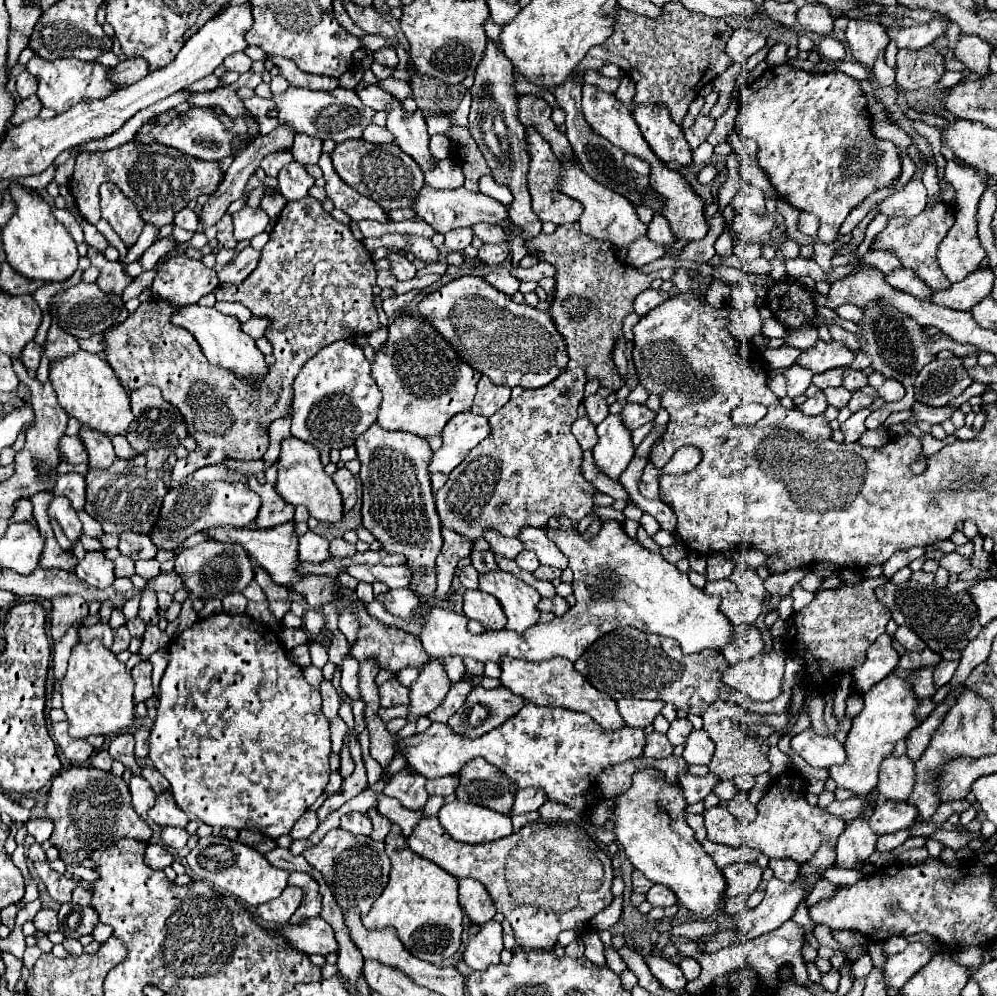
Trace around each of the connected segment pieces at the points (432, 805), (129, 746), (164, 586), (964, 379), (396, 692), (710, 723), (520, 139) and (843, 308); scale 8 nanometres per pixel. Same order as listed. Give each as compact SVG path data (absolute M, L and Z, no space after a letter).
M429 796L427 804L425 804L425 808L423 808L425 816L435 816L443 804L445 804L445 798L441 798L441 796Z
M123 732L119 736L115 736L109 744L109 754L113 760L119 760L123 762L127 768L133 770L133 774L141 774L141 768L137 766L135 762L135 754L133 754L133 746L135 746L135 740L133 740L133 734L131 732Z
M161 572L157 578L151 578L149 580L147 588L153 588L155 592L165 590L165 592L173 594L173 592L181 590L183 584L181 584L181 576L177 576L177 572Z
M935 358L915 380L915 400L927 406L943 406L959 396L971 382L961 358Z
M391 678L379 686L379 698L381 698L381 708L401 706L409 702L409 688L401 686L397 678Z
M717 700L713 702L705 714L703 714L703 728L705 732L709 734L709 738L715 742L715 754L709 762L709 770L713 774L717 774L721 780L733 780L741 774L751 774L751 776L757 776L757 774L763 774L769 770L769 760L767 756L759 750L759 744L755 738L749 738L741 732L741 724L749 724L749 726L755 726L755 724L763 724L763 716L761 714L753 714L753 712L747 712L743 710L739 704L735 702L723 702L723 700Z
M491 40L487 42L485 58L475 70L475 84L471 92L473 92L473 104L469 112L469 134L483 152L495 182L511 190L513 202L507 210L507 216L515 226L523 230L521 238L529 242L541 232L541 220L531 210L531 194L527 190L527 170L529 170L527 132L525 128L521 128L521 122L517 120L517 108L515 108L517 92L513 88L513 64L501 50L497 50L497 46Z
M841 304L835 312L843 320L853 320L853 322L859 322L861 320L861 310L859 308L853 308L851 304Z

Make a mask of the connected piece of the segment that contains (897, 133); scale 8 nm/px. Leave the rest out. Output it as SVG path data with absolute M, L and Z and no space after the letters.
M875 120L873 126L871 126L871 132L873 132L873 136L877 136L881 140L891 140L893 144L897 144L903 150L907 150L913 144L911 138L903 132L903 128L899 124L887 124L887 122Z

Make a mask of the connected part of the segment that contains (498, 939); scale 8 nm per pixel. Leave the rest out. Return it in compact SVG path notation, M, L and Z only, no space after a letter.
M489 920L481 926L481 932L471 936L465 946L465 962L473 970L487 970L499 964L499 954L503 950L503 928L499 922Z

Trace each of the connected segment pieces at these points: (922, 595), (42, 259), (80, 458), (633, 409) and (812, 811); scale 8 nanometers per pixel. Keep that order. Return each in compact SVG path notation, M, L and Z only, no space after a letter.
M891 580L875 590L877 600L885 608L891 610L893 620L897 624L913 628L913 632L931 648L933 652L943 652L943 650L957 650L963 652L971 640L977 638L981 632L981 624L977 620L977 608L973 606L973 600L969 594L959 592L953 594L947 588L937 588L933 584L919 584L919 582L905 582L905 584L893 584Z
M11 186L11 194L17 202L17 212L11 216L7 226L3 226L3 244L7 262L17 274L27 280L43 282L65 282L77 270L77 244L61 222L51 214L51 206L41 198L33 196L25 186Z
M61 436L59 444L59 456L63 462L67 464L87 464L87 456L85 456L85 446L81 446L81 440L77 436Z
M625 404L623 408L623 422L627 424L629 430L635 430L647 422L655 420L655 412L649 410L645 404Z
M799 774L779 776L767 794L757 804L759 816L755 822L745 824L733 818L725 806L707 808L703 814L709 840L725 846L749 846L757 848L769 858L793 858L799 864L805 864L813 858L817 848L829 840L829 836L839 836L837 832L845 830L845 820L829 814L819 806L811 806L805 800L805 780Z

